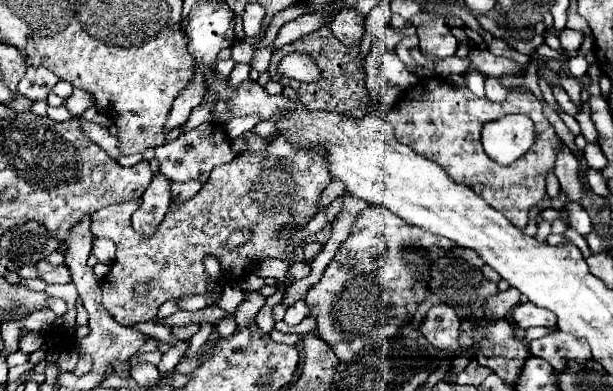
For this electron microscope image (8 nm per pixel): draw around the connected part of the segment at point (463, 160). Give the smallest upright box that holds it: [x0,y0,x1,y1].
[388,78,560,228]

